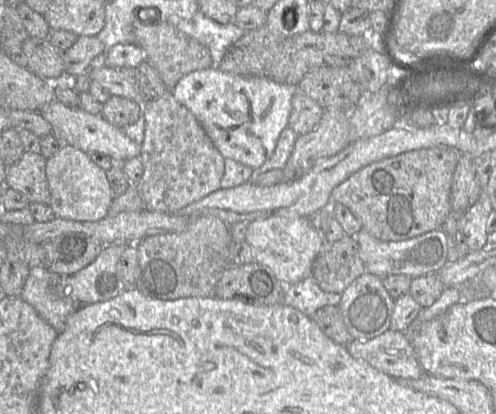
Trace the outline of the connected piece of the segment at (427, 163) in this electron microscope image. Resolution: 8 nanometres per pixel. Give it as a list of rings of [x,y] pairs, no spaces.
[[[435,146],[375,161],[336,186],[331,192],[331,199],[346,206],[360,221],[362,229],[382,241],[407,240],[440,229],[452,211],[450,192],[460,155],[461,153],[452,147]]]

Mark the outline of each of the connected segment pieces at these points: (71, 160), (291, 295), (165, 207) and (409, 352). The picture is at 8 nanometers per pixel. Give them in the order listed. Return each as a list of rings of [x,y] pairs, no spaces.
[[[63,144],[60,150],[47,159],[46,177],[50,190],[50,207],[56,218],[78,222],[95,222],[105,218],[114,199],[106,172],[93,162],[88,153],[68,144]]]
[[[312,275],[290,285],[284,293],[282,303],[298,309],[306,316],[312,316],[319,308],[326,305],[338,305],[342,293],[323,291]]]
[[[171,91],[142,105],[145,117],[145,134],[140,150],[143,175],[136,188],[145,210],[176,214],[185,206],[220,189],[225,158],[195,116],[176,101]]]
[[[388,329],[369,339],[352,339],[346,346],[349,354],[395,379],[417,379],[425,372],[402,331]]]

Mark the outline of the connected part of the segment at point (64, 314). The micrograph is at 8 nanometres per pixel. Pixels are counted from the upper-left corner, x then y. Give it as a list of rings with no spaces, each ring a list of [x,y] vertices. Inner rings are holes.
[[[44,266],[31,268],[20,298],[30,304],[39,316],[58,333],[62,332],[67,318],[82,305],[54,292],[57,275]]]

